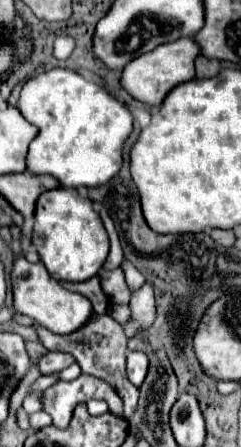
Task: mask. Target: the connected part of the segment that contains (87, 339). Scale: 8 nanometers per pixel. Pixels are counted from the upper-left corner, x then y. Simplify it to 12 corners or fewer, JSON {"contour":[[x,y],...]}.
{"contour":[[93,315],[69,335],[33,325],[47,351],[67,351],[83,373],[107,381],[137,409],[125,377],[127,337],[113,317]]}

